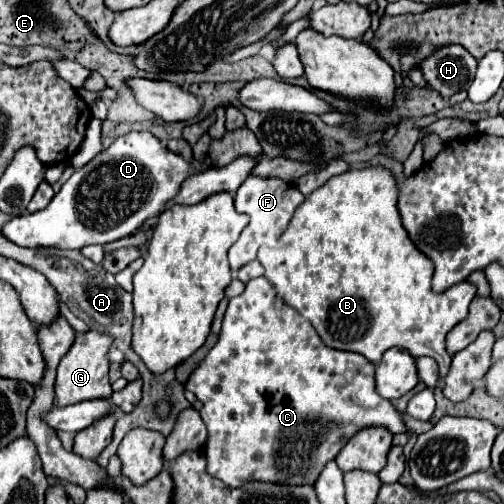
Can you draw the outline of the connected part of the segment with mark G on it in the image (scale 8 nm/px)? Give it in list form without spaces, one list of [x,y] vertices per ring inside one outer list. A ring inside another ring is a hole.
[[[90,329],[86,333],[76,333],[76,339],[68,353],[60,359],[58,365],[58,377],[56,377],[56,401],[54,405],[66,407],[70,403],[80,403],[80,401],[92,401],[98,397],[110,399],[112,387],[108,381],[108,349],[112,347],[112,337],[106,333],[100,333],[96,329]]]

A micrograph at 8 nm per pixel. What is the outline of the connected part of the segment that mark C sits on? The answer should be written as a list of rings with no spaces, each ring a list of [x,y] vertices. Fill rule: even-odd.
[[[258,277],[246,283],[246,289],[242,295],[230,299],[230,305],[226,309],[224,321],[222,321],[222,329],[218,335],[216,345],[210,349],[210,353],[206,355],[206,359],[200,363],[200,367],[190,375],[190,379],[184,385],[186,389],[190,389],[198,401],[202,401],[202,409],[200,409],[200,417],[208,427],[208,441],[204,445],[204,455],[206,455],[206,471],[210,475],[214,475],[216,479],[220,479],[224,485],[228,487],[242,487],[244,483],[250,481],[262,481],[262,483],[274,483],[274,485],[314,485],[316,479],[320,477],[322,469],[326,467],[328,461],[332,461],[340,449],[362,429],[366,427],[386,427],[390,433],[408,433],[408,427],[402,419],[402,415],[398,413],[398,409],[382,399],[380,395],[376,395],[376,385],[374,385],[374,365],[366,363],[366,359],[362,355],[350,353],[350,351],[332,351],[332,347],[324,347],[324,343],[320,343],[318,333],[312,329],[312,325],[304,325],[300,315],[284,305],[282,299],[276,297],[274,287],[268,283],[268,279]]]

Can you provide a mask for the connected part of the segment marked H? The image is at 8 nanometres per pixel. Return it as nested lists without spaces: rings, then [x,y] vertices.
[[[440,47],[434,55],[422,61],[424,79],[444,99],[450,99],[458,91],[468,91],[476,75],[476,59],[464,47]]]

